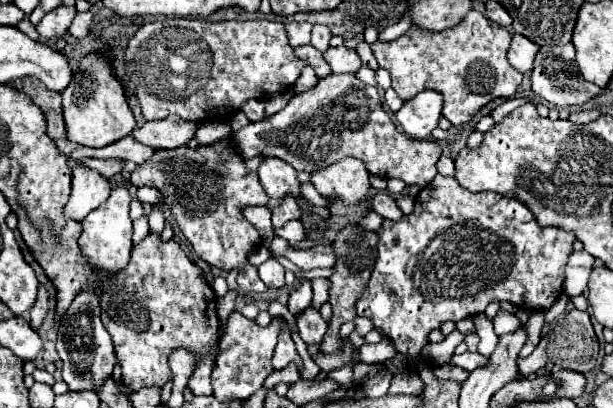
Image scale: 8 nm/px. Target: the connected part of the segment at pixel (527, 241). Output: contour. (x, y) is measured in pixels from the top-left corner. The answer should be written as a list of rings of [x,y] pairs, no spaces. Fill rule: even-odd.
[[[437,174],[429,186],[425,186],[415,198],[415,210],[403,216],[399,222],[383,220],[379,228],[379,254],[375,268],[371,272],[369,284],[363,296],[357,300],[357,316],[365,316],[375,324],[397,352],[405,356],[415,356],[427,344],[431,330],[439,328],[441,322],[473,318],[485,312],[487,304],[493,300],[509,300],[515,306],[525,308],[551,308],[551,304],[563,292],[563,268],[573,252],[575,234],[555,228],[539,228],[531,210],[515,198],[481,192],[473,194],[459,186],[455,178],[445,178]],[[379,294],[387,298],[391,308],[381,306]]]

